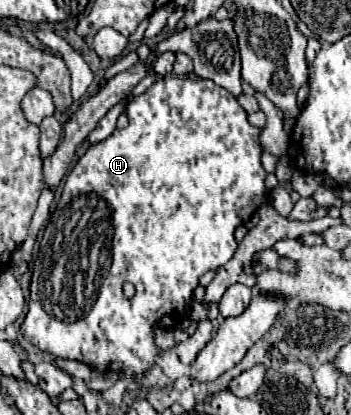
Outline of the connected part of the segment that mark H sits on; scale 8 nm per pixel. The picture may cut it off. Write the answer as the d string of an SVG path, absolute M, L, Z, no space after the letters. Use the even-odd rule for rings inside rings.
M164 76L154 86L150 86L144 94L136 96L128 104L126 114L128 114L130 124L124 130L114 130L106 140L90 146L66 178L62 198L54 214L50 216L50 224L46 226L44 236L40 240L40 252L34 262L32 284L30 284L28 314L20 326L20 332L30 344L34 344L36 348L56 358L78 360L86 366L92 366L92 370L100 370L100 372L114 370L114 372L120 372L122 376L140 378L154 366L154 358L162 352L154 344L154 330L176 328L188 316L188 308L194 298L192 294L200 282L200 276L208 270L218 270L234 256L238 248L232 236L236 226L246 224L248 218L266 202L266 188L264 188L266 172L260 162L260 156L262 156L262 148L258 142L260 130L246 120L246 112L236 102L236 98L228 94L228 90L216 86L212 80L188 78L188 76ZM124 282L134 284L136 294L132 298L124 296L122 292Z

